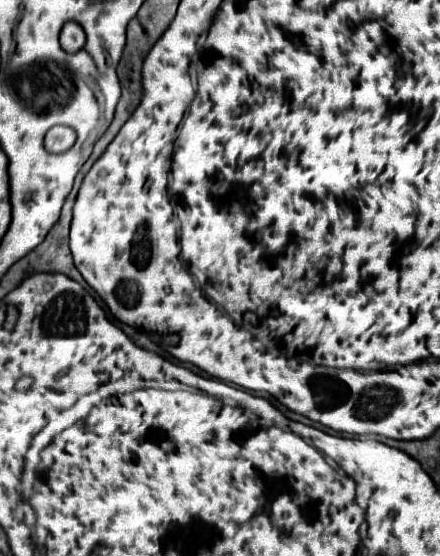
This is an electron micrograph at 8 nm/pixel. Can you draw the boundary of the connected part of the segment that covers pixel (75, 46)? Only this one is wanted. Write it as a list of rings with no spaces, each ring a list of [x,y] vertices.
[[[67,22],[61,30],[61,48],[69,54],[79,52],[85,46],[85,32],[77,22]]]

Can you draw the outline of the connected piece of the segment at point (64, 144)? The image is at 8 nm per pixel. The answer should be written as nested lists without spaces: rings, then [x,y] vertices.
[[[53,126],[45,136],[45,150],[47,152],[63,152],[75,144],[75,130],[69,126]]]

